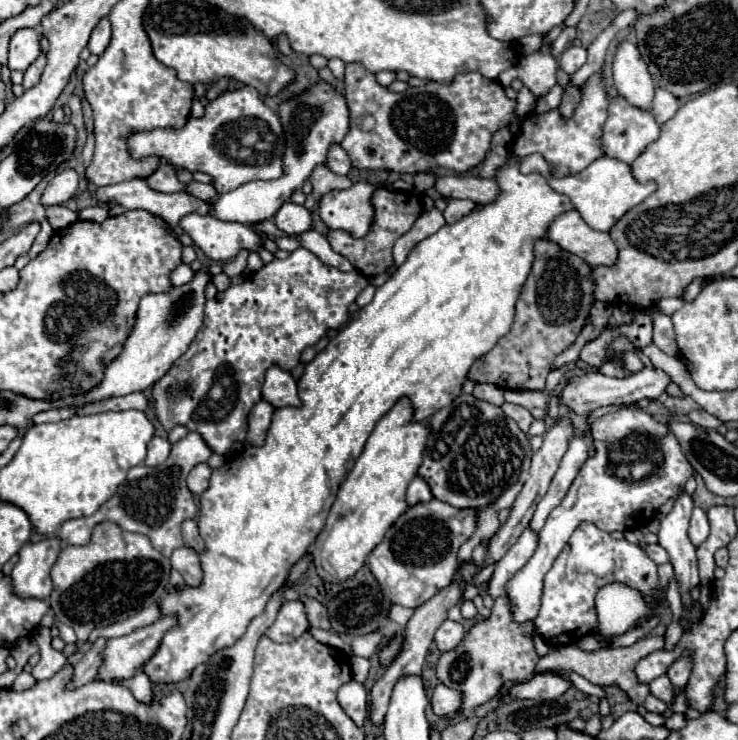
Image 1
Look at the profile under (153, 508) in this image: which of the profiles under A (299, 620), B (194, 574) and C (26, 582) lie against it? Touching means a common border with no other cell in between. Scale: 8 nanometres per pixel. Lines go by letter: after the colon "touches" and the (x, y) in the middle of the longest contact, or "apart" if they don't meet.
A: apart
B: touches (175, 549)
C: touches (60, 539)

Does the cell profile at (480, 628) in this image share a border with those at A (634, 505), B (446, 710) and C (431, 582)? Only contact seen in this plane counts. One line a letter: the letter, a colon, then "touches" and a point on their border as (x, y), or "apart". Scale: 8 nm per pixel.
A: touches (512, 612)
B: touches (456, 689)
C: apart

